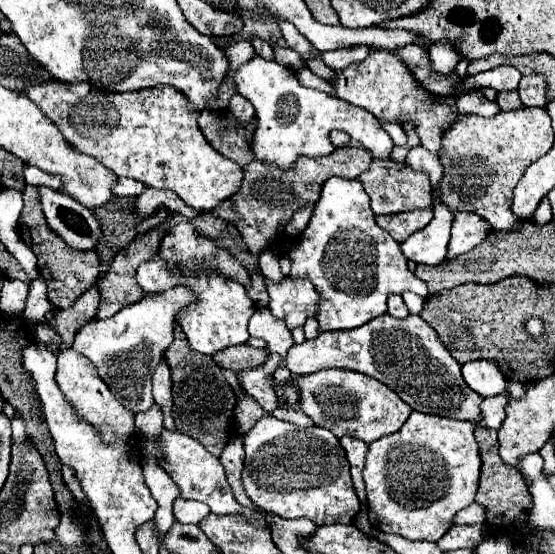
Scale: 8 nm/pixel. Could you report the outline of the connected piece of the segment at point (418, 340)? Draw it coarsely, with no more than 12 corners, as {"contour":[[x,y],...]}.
{"contour":[[384,313],[270,353],[238,377],[266,413],[272,375],[358,371],[414,411],[472,423],[482,397],[420,315]]}

